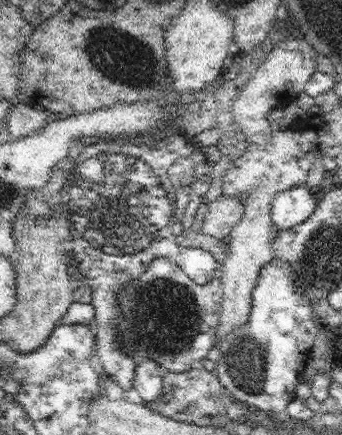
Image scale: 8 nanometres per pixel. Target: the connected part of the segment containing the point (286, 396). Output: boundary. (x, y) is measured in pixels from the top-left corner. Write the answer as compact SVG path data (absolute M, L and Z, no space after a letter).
M274 257L261 269L257 277L252 293L252 309L246 325L234 330L221 343L219 350L213 347L205 358L217 363L215 373L219 375L221 385L233 398L269 412L271 417L284 418L289 402L296 397L296 389L305 374L308 361L313 356L311 347L319 330L317 322L313 322L313 302L302 295L296 281L292 280L289 264Z

